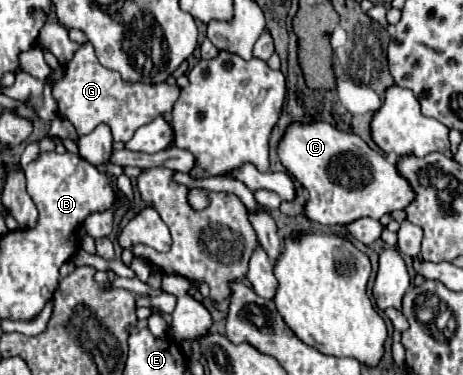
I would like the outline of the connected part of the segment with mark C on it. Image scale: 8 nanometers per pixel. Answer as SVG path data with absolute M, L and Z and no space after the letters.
M326 122L288 126L278 146L278 158L288 174L294 176L310 194L310 200L306 204L306 216L324 226L344 226L364 216L380 220L384 214L402 210L410 202L414 202L414 190L410 190L410 182L406 182L406 178L398 174L396 164L390 164L382 154L374 152L360 136L340 132Z

